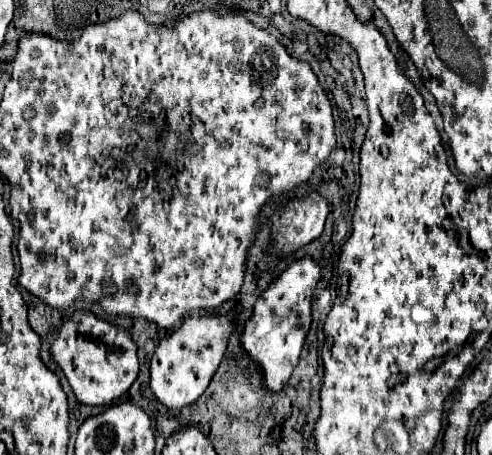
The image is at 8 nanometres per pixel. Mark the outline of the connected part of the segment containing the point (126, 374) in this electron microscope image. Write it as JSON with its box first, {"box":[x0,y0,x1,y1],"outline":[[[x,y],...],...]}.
{"box":[51,310,139,406],"outline":[[[75,310],[59,328],[51,344],[51,356],[65,372],[69,386],[79,402],[91,406],[105,406],[121,398],[139,374],[137,344],[131,340],[129,330],[97,318],[93,312]]]}

